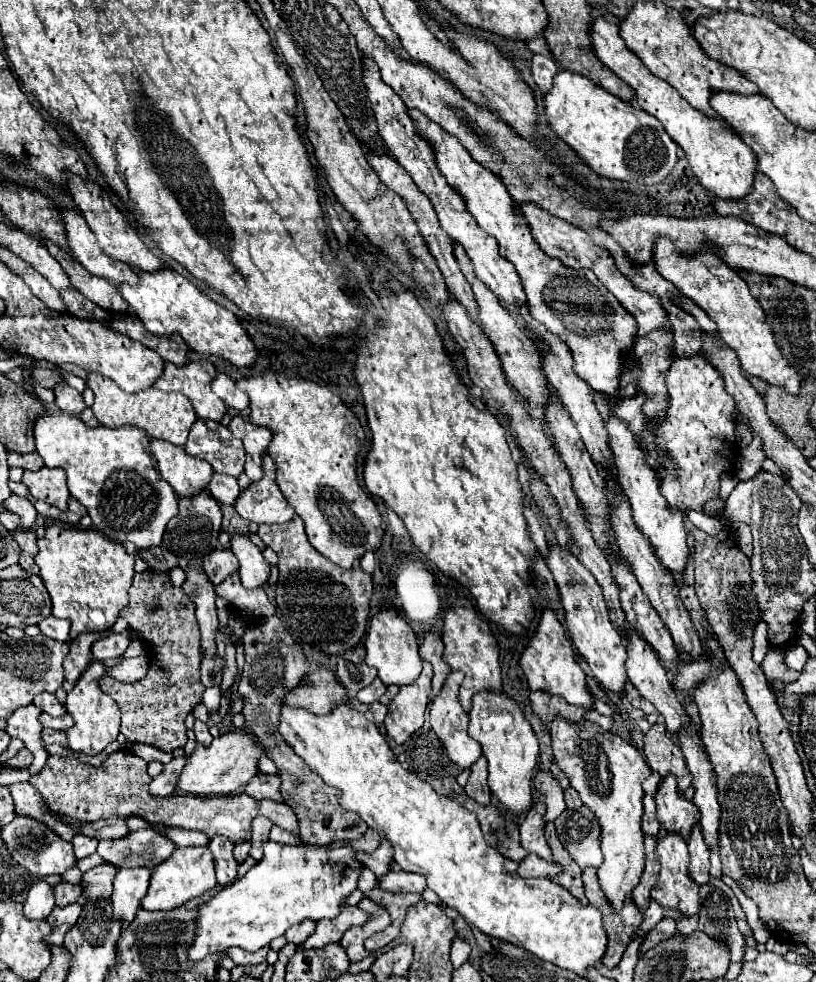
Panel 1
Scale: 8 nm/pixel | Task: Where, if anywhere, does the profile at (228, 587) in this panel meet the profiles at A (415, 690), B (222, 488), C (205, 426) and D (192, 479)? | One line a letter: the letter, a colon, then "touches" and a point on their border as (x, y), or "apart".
A: apart
B: apart
C: apart
D: apart

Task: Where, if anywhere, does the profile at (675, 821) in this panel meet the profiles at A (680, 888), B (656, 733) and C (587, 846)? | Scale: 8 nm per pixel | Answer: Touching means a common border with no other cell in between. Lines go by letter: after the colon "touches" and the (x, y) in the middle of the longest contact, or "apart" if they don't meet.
A: touches (678, 835)
B: touches (676, 783)
C: apart

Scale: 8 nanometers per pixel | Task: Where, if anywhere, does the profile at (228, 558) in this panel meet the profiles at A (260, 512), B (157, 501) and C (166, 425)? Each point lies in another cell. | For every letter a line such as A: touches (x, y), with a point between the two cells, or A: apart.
A: apart
B: apart
C: apart

